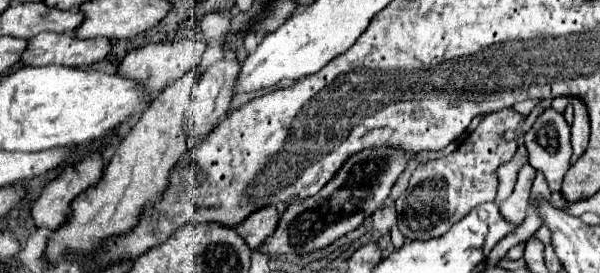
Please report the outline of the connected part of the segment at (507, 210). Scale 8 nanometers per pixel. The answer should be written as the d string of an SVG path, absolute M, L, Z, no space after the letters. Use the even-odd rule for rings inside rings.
M523 166L519 170L519 178L517 178L517 184L515 184L515 190L513 194L505 200L505 202L499 202L499 210L501 210L501 216L507 218L509 224L521 224L525 214L527 214L527 208L529 208L529 194L531 194L531 184L535 180L535 170L531 170L531 166Z

